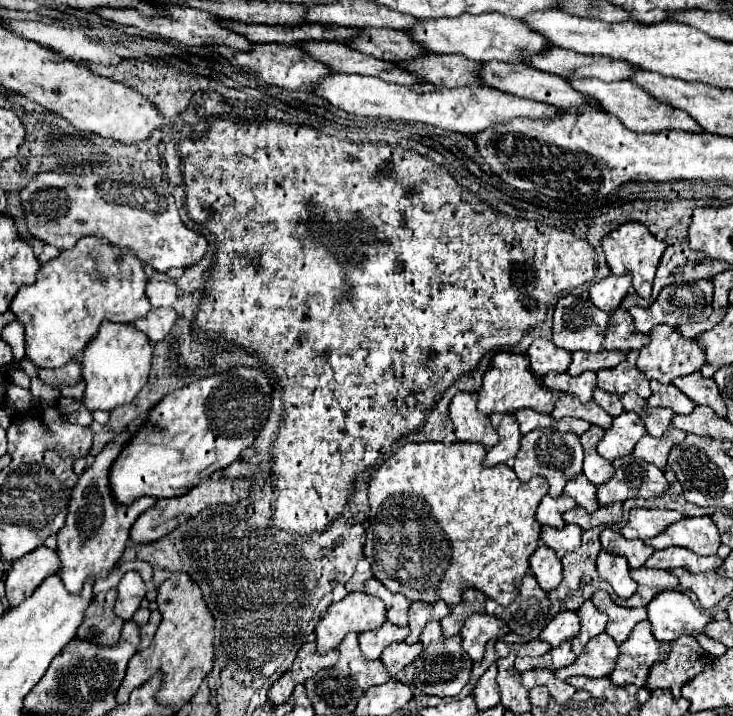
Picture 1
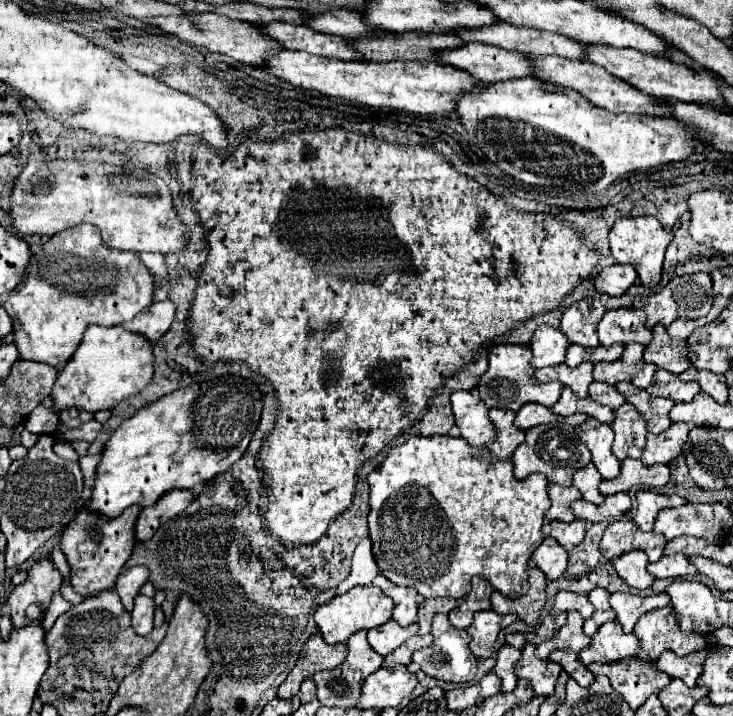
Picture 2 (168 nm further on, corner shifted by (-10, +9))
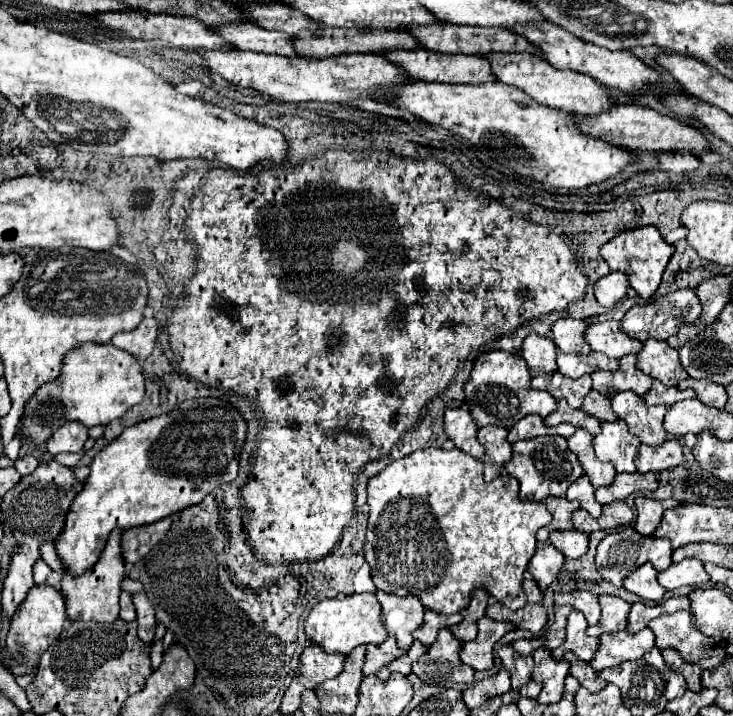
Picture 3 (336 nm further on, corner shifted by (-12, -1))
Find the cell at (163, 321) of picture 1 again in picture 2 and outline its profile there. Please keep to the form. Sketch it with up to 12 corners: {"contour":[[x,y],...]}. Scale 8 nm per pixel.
{"contour":[[152,303],[124,329],[156,343],[170,329],[176,307]]}

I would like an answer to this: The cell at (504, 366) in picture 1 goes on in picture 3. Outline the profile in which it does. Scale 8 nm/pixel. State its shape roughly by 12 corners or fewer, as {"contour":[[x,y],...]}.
{"contour":[[508,351],[476,359],[464,385],[474,421],[510,429],[550,415],[526,361]]}

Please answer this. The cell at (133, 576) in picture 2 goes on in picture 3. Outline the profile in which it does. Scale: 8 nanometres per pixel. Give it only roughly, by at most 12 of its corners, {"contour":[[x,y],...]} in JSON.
{"contour":[[132,593],[120,595],[120,619],[136,619]]}

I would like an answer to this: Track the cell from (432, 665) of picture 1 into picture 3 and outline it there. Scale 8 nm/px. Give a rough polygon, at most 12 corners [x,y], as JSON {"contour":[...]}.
{"contour":[[450,629],[412,671],[430,685],[470,685],[474,669],[462,663],[462,643]]}

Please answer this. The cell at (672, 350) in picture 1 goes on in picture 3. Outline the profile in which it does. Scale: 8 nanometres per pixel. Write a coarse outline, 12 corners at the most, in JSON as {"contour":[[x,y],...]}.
{"contour":[[648,339],[638,369],[664,385],[688,377],[668,341]]}

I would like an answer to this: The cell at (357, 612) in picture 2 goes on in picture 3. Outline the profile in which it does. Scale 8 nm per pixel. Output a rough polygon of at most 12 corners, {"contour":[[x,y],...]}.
{"contour":[[374,593],[320,601],[304,623],[326,653],[382,643]]}

